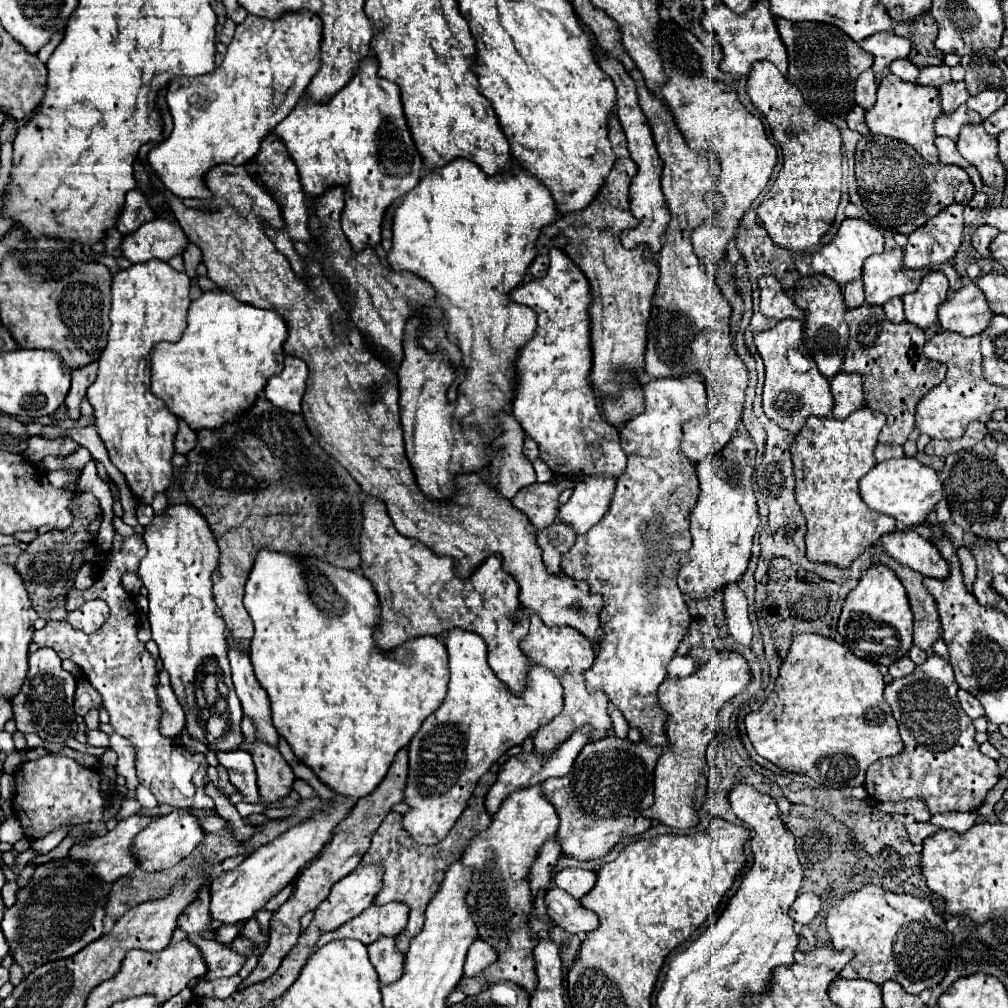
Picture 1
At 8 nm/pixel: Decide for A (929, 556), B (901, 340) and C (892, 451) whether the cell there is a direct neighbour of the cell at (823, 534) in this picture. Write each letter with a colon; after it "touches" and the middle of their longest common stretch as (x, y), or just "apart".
A: touches (886, 534)
B: touches (885, 421)
C: touches (873, 453)

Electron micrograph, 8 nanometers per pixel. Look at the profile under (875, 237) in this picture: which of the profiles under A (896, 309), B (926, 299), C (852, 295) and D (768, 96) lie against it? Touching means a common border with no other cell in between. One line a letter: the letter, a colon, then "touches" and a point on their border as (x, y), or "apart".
A: apart
B: apart
C: touches (852, 281)
D: touches (809, 250)

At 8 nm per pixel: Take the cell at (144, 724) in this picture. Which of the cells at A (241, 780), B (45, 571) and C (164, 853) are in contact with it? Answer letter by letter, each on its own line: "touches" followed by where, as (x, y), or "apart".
A: apart
B: touches (65, 598)
C: touches (180, 807)

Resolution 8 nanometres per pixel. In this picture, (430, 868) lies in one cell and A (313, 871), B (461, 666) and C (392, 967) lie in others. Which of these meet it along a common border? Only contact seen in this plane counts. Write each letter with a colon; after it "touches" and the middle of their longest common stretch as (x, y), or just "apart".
A: touches (373, 834)
B: touches (449, 829)
C: touches (398, 947)

